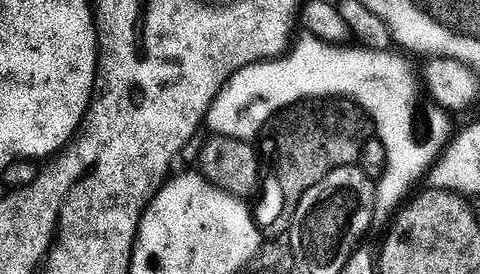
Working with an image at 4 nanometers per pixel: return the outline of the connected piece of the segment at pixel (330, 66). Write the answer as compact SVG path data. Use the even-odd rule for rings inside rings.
M309 35L303 38L302 42L299 40L285 55L273 61L249 65L232 75L230 82L219 91L212 107L206 112L205 128L210 128L211 134L220 137L250 141L261 134L262 128L281 109L287 109L298 101L327 97L348 97L368 113L380 111L378 105L382 105L382 91L392 91L386 89L386 83L396 83L394 68L398 65L398 57L394 51L365 47L350 49L351 47L328 45ZM372 87L378 87L378 91L372 91Z

